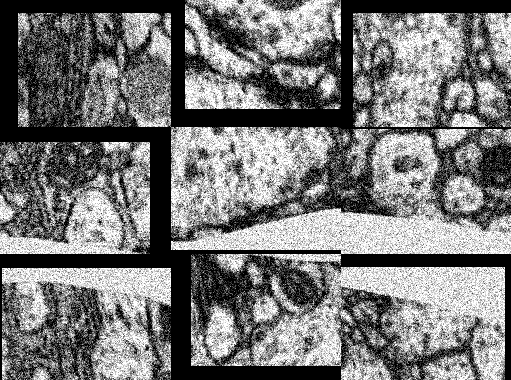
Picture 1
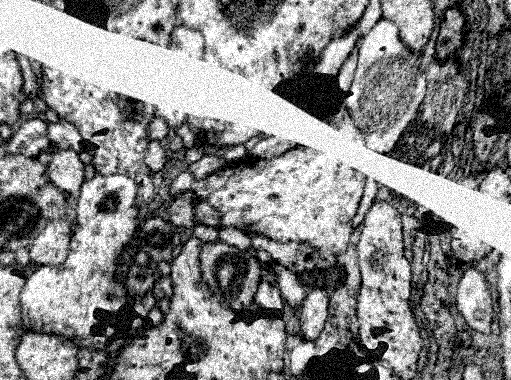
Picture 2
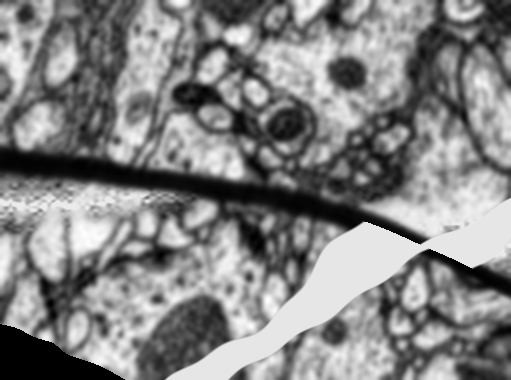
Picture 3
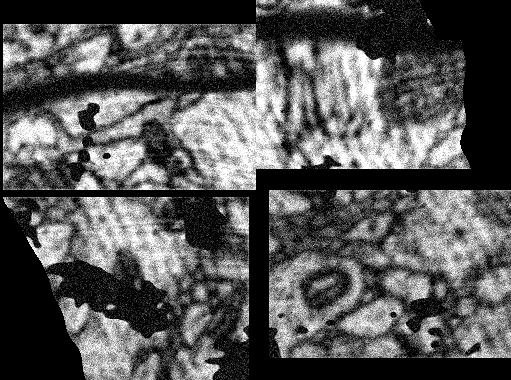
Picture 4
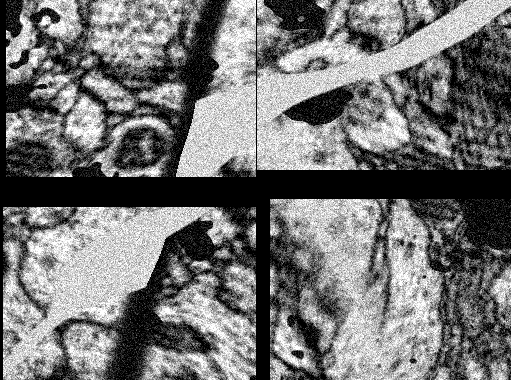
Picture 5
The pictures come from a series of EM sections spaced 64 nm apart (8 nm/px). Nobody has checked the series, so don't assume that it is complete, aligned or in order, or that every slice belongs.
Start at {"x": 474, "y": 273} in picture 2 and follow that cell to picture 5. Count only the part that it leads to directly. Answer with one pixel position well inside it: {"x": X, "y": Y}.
{"x": 505, "y": 290}

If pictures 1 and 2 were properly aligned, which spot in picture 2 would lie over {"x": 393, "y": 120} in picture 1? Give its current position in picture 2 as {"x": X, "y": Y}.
{"x": 126, "y": 156}

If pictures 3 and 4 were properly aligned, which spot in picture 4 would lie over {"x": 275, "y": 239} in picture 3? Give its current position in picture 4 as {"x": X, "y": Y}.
{"x": 376, "y": 198}

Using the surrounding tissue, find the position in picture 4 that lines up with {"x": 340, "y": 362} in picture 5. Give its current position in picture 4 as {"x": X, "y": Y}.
{"x": 114, "y": 162}

